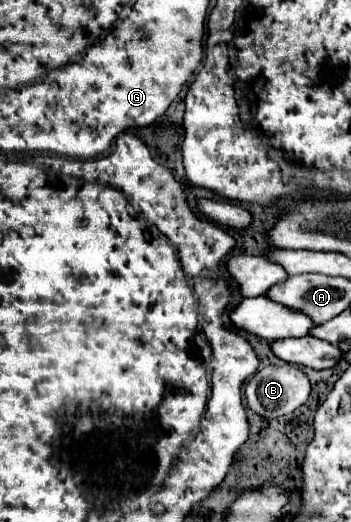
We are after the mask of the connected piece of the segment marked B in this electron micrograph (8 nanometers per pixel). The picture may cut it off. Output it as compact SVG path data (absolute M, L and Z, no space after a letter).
M289 363L263 367L261 371L257 371L251 377L251 381L245 387L245 397L247 397L249 409L253 409L257 415L261 415L265 419L275 419L275 417L293 413L297 407L301 407L307 401L309 393L311 393L309 379L301 373L301 369L297 365L289 365Z

